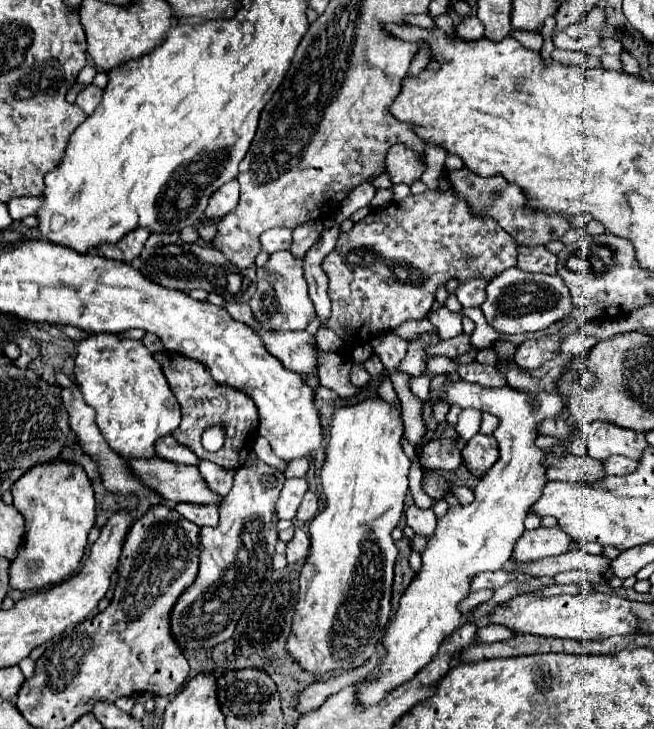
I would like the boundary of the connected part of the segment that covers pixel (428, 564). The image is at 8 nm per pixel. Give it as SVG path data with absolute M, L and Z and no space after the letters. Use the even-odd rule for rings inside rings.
M446 374L432 376L432 380L430 380L430 402L436 402L436 400L442 400L448 406L478 408L480 412L490 412L490 414L498 416L500 426L494 430L494 438L498 440L498 446L500 446L500 458L480 478L478 486L474 488L474 500L470 504L466 504L466 506L450 506L448 512L438 518L434 536L432 536L432 540L428 542L428 548L422 554L422 566L420 566L418 574L414 576L414 580L404 590L404 594L400 598L398 612L390 618L388 628L380 638L380 642L384 646L384 656L380 658L376 670L370 672L364 680L360 680L356 684L356 688L358 688L356 700L358 700L360 706L378 704L382 698L386 698L386 692L392 692L400 684L412 680L416 676L416 672L420 672L436 656L436 652L438 652L440 644L446 640L446 636L450 636L462 624L464 616L458 610L458 604L464 598L468 598L472 578L476 574L480 574L480 572L500 570L504 566L504 562L510 558L516 540L524 532L524 518L526 518L526 514L530 510L530 504L534 504L534 500L538 500L538 496L542 494L542 484L546 484L546 478L542 476L544 452L534 444L534 440L538 436L538 422L544 420L544 418L556 418L566 408L566 400L558 392L558 386L554 386L554 384L550 384L546 388L546 392L542 392L538 396L532 396L532 394L522 394L522 392L510 388L510 386L488 388L488 386L466 382L462 378L452 382L452 380L448 380ZM532 398L538 404L536 410L532 410Z

